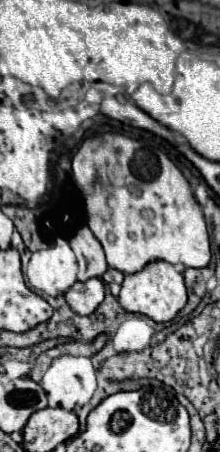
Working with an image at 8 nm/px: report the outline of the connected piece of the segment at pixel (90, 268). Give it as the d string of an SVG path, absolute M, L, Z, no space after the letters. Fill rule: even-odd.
M81 226L75 236L69 240L73 252L79 260L79 280L85 282L89 278L101 278L107 272L107 260L103 254L103 246L93 236L87 226Z

